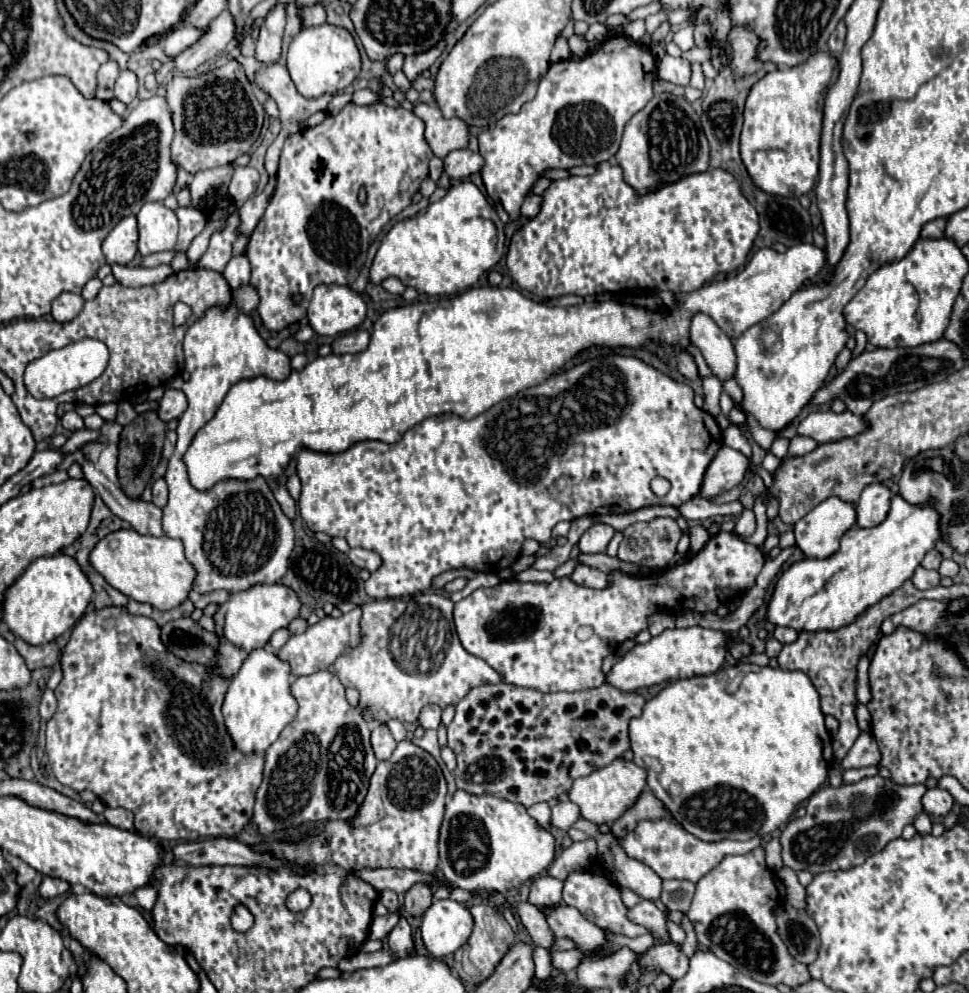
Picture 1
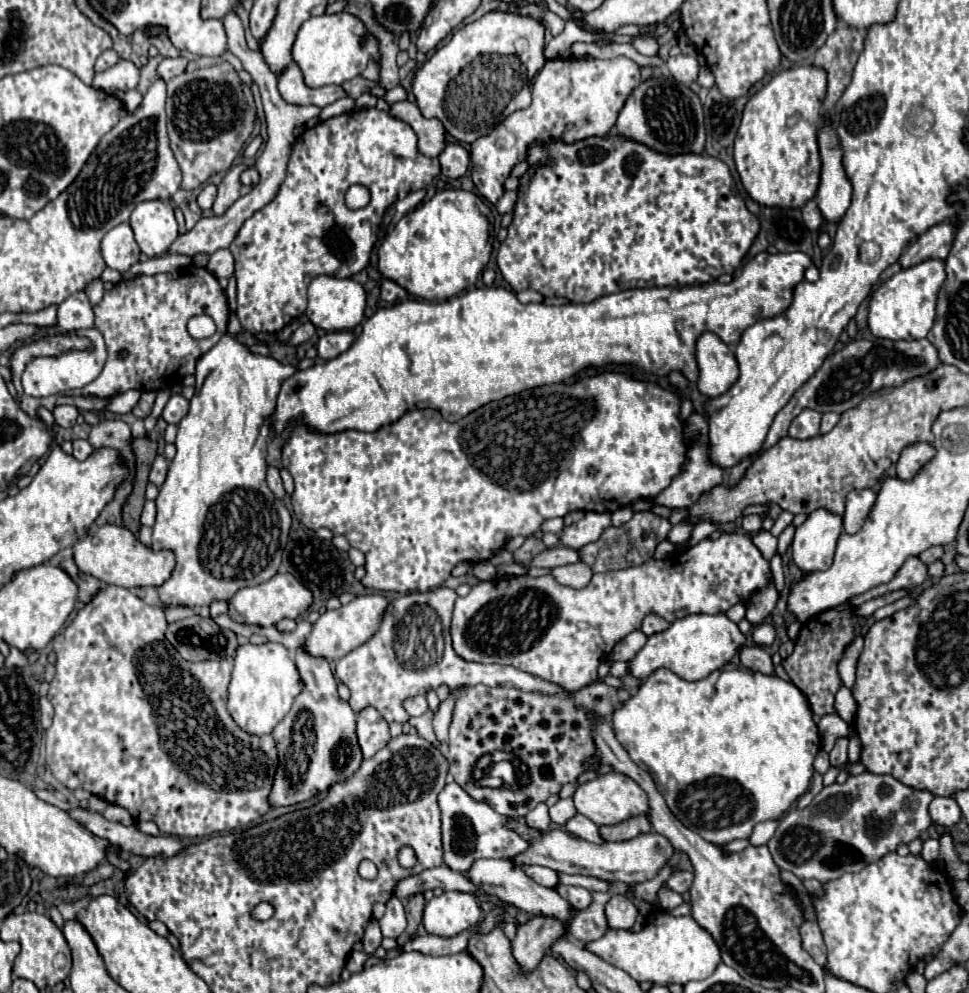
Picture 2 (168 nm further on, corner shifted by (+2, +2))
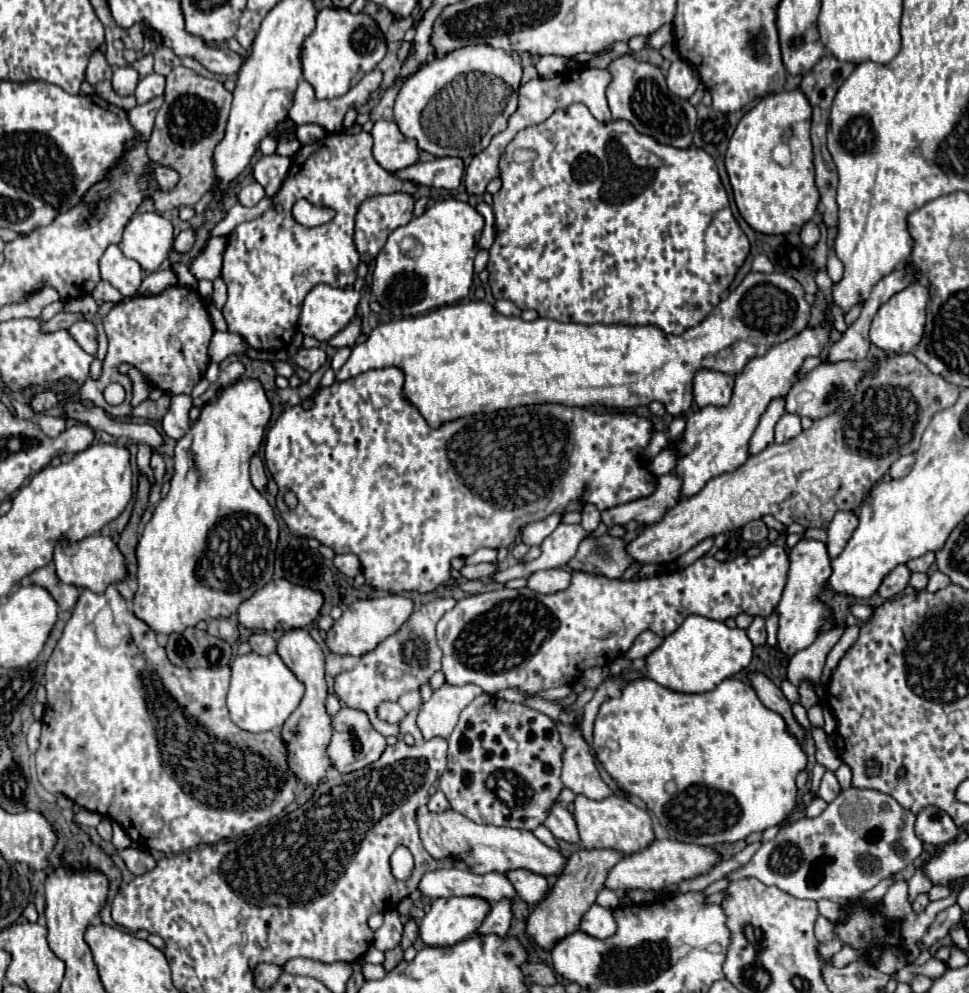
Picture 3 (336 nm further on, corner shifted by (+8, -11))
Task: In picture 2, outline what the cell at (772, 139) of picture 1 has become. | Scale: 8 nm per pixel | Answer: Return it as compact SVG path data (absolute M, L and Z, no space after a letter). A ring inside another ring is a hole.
M809 65L777 73L757 91L743 109L743 121L735 137L735 165L749 197L759 205L779 209L801 209L815 197L821 175L817 131L821 123L821 97L825 97L825 73ZM801 113L795 127L785 127L785 119Z

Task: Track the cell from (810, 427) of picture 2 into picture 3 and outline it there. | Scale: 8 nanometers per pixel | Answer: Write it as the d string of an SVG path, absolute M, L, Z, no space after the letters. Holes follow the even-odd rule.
M785 414L781 416L781 420L775 424L775 442L783 444L789 442L791 438L795 438L795 434L801 434L801 418L795 414Z

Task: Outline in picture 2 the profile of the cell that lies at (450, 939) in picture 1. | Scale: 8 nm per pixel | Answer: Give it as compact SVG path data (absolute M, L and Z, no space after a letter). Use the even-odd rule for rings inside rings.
M445 891L425 905L423 925L431 935L453 937L475 925L481 917L483 911L475 893Z

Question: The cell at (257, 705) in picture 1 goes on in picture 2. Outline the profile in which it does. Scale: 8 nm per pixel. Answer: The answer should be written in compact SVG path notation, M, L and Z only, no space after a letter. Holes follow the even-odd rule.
M263 643L263 645L241 645L235 653L235 669L229 685L229 703L227 709L231 717L247 733L267 735L275 725L289 713L293 699L303 691L303 681L291 659L289 651L281 643Z

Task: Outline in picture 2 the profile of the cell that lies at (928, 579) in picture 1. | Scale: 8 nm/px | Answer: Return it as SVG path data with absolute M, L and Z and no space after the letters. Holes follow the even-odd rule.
M909 557L903 567L897 571L897 575L885 583L885 585L879 585L879 587L873 587L869 589L867 593L861 593L857 597L853 597L851 601L847 601L849 605L861 605L873 597L879 597L879 595L885 595L885 593L891 593L891 591L897 591L897 589L911 589L911 587L917 587L921 585L925 579L927 579L927 573L925 573L925 563L919 561L919 557Z

